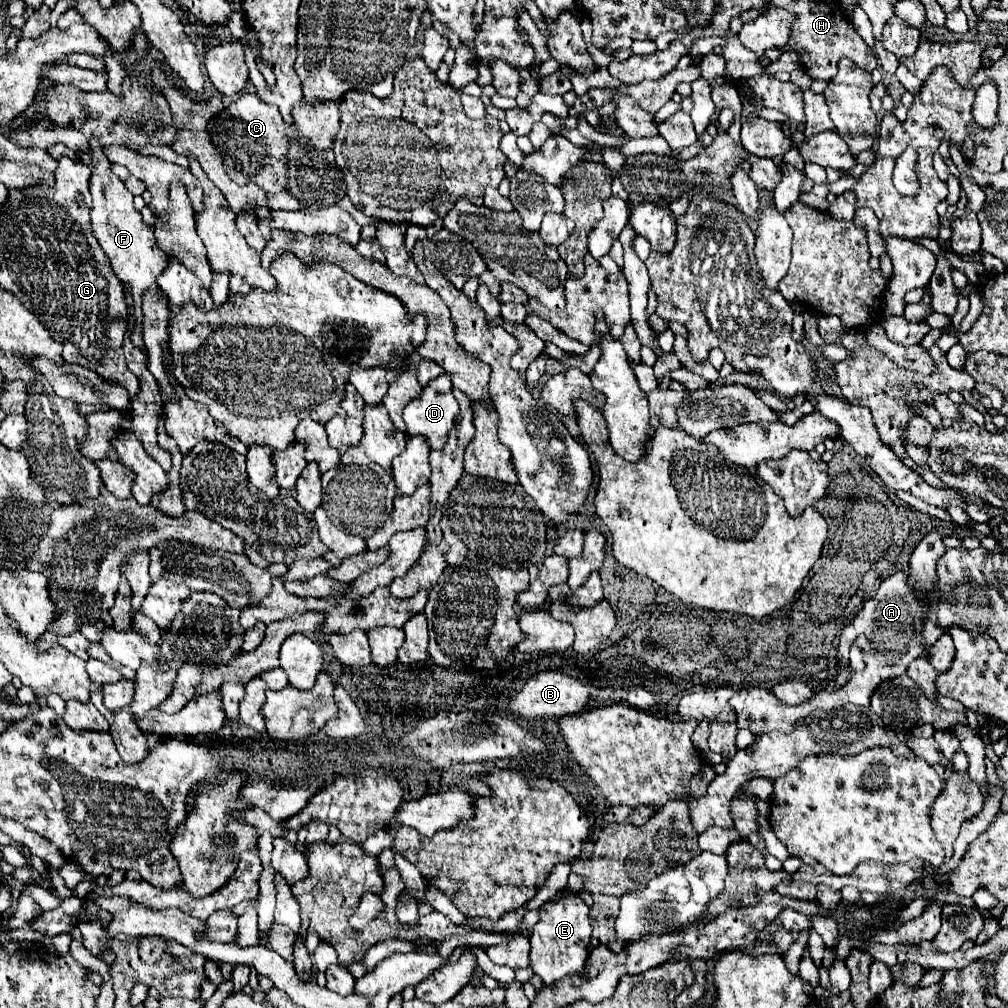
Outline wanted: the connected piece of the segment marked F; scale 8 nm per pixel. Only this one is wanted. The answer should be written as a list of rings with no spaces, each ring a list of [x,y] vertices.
[[[97,139],[89,141],[91,151],[81,153],[81,161],[87,163],[93,171],[91,175],[91,193],[93,193],[93,209],[91,209],[91,223],[93,223],[93,233],[107,253],[115,275],[131,289],[133,297],[133,329],[131,329],[131,341],[141,347],[143,353],[147,353],[143,345],[143,313],[141,313],[141,297],[145,291],[159,291],[157,287],[157,275],[165,271],[169,265],[169,257],[157,247],[153,229],[149,229],[141,221],[141,213],[135,211],[133,207],[133,195],[127,191],[123,181],[111,171],[111,161],[105,159],[105,153]]]

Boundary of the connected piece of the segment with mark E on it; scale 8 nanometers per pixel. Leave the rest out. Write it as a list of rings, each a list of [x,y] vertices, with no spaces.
[[[575,895],[563,897],[557,903],[545,903],[539,921],[531,929],[531,969],[543,979],[547,987],[555,985],[557,979],[567,975],[585,975],[589,961],[591,943],[591,921],[589,907]]]

